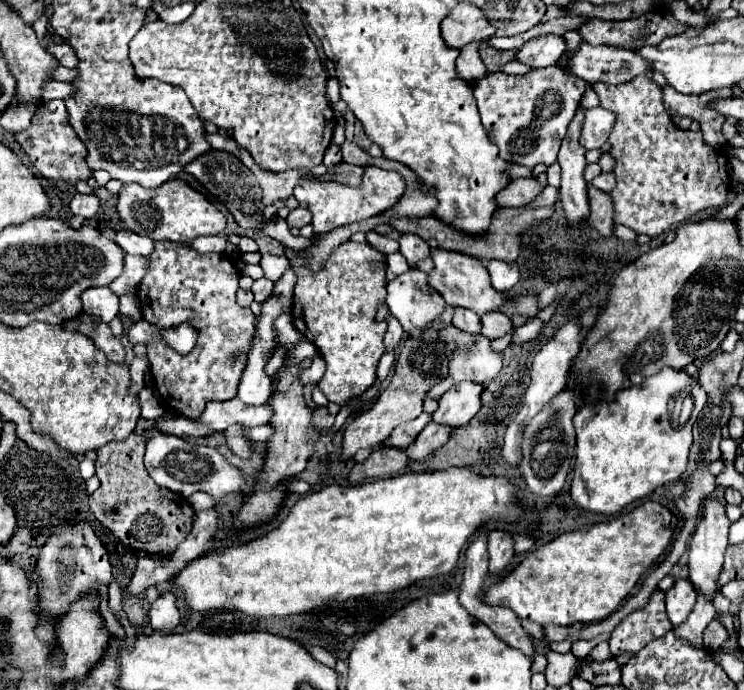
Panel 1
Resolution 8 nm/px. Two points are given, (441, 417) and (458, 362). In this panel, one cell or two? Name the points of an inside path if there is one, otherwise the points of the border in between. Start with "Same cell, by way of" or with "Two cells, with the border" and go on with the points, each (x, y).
Two cells, with the border (438, 401), (443, 397), (443, 394), (446, 394), (453, 386), (459, 385), (461, 382), (464, 381), (476, 382), (476, 385), (485, 386)

